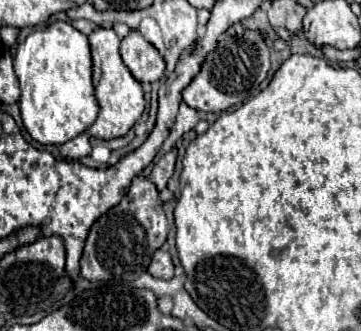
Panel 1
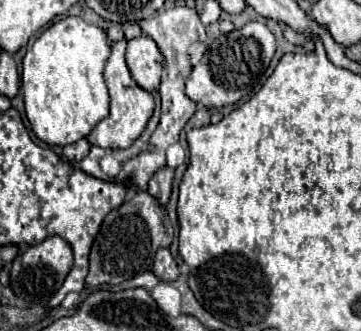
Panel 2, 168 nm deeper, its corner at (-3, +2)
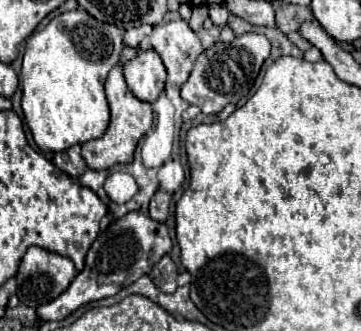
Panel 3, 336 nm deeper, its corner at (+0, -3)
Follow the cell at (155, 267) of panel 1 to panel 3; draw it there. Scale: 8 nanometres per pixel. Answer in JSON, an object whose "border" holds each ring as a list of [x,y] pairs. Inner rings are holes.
{"border":[[[164,255],[152,269],[150,273],[154,285],[162,291],[162,293],[174,293],[176,291],[176,277],[178,277],[178,271],[176,271],[176,265],[174,261],[170,259],[170,255]]]}

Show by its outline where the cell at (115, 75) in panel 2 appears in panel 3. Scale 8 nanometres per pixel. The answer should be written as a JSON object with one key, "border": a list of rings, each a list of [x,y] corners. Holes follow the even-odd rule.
{"border":[[[116,65],[110,71],[108,81],[106,81],[106,97],[108,97],[110,111],[112,111],[110,125],[108,125],[104,137],[92,139],[92,141],[82,145],[82,157],[84,157],[86,165],[94,171],[106,171],[118,163],[132,163],[132,157],[134,157],[134,151],[136,151],[140,137],[152,127],[152,121],[154,121],[152,105],[136,99],[132,95],[132,91],[126,87],[126,81],[122,75],[122,65]]]}

